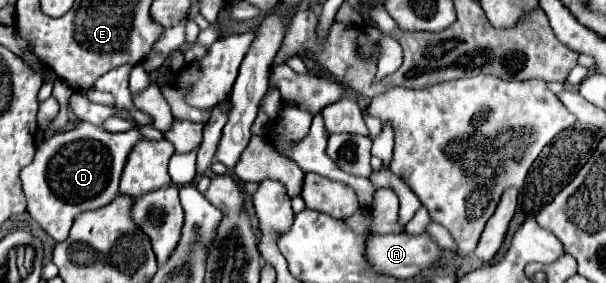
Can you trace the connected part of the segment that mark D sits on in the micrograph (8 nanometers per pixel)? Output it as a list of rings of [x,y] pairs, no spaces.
[[[88,122],[78,124],[74,130],[52,134],[36,150],[34,162],[20,172],[24,196],[28,200],[28,214],[56,242],[64,242],[78,214],[102,208],[118,194],[118,184],[128,154],[140,140],[144,140],[144,136],[136,128],[130,132],[112,134]]]

